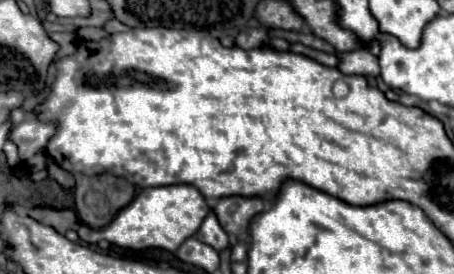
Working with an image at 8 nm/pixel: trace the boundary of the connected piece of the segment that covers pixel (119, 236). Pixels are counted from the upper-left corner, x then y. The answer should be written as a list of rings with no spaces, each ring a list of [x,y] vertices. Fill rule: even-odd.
[[[169,185],[169,187],[149,187],[143,189],[115,219],[103,227],[103,231],[89,229],[87,225],[81,225],[77,229],[79,237],[87,243],[97,243],[101,239],[107,239],[109,243],[115,243],[119,247],[127,249],[167,249],[167,251],[177,251],[179,245],[191,237],[205,215],[209,213],[209,205],[205,203],[203,195],[191,187],[191,185]]]

